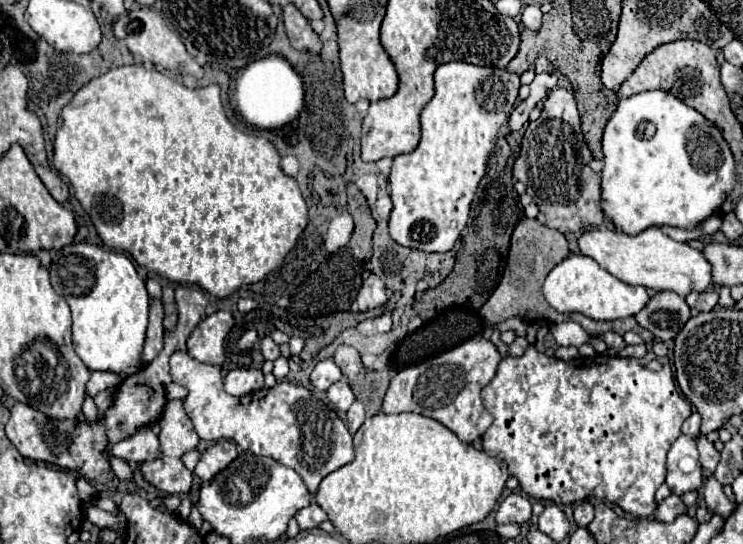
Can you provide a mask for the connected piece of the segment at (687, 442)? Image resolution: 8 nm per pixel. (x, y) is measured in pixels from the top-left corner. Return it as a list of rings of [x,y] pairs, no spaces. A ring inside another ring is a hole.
[[[678,437],[670,451],[668,451],[668,475],[666,475],[666,485],[674,495],[684,495],[688,491],[698,491],[702,487],[702,465],[698,461],[698,449],[694,447],[694,439],[690,437]]]

